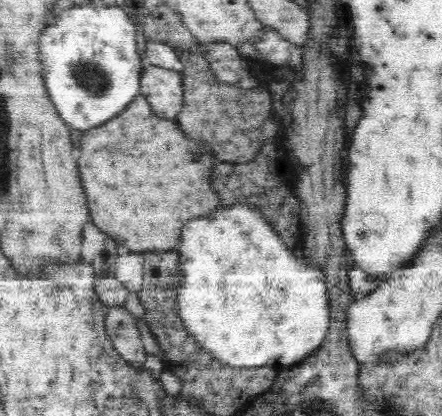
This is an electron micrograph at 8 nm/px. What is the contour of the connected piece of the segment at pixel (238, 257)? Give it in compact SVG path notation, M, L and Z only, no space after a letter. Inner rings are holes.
M235 204L231 207L218 207L215 211L212 211L211 214L209 214L208 216L209 218L197 218L197 220L191 220L191 222L187 222L187 226L183 228L181 244L177 249L178 253L180 254L180 262L182 269L182 288L179 289L177 301L178 313L181 315L183 326L185 326L186 329L190 331L190 334L194 335L195 340L198 340L199 342L199 346L205 348L207 351L210 351L210 353L214 355L214 358L217 358L219 362L226 363L227 366L234 366L235 368L255 368L255 366L269 365L271 367L274 367L275 370L282 370L287 369L288 367L291 367L300 362L303 362L303 360L315 354L315 350L322 346L330 325L330 299L328 298L326 293L326 281L321 266L318 266L317 262L311 262L310 258L307 258L309 259L309 262L305 262L303 258L295 258L295 256L293 256L293 254L289 252L289 246L287 246L287 244L282 241L282 237L278 234L278 231L274 230L274 227L271 226L269 222L265 222L265 220L261 218L261 214L259 214L259 212L255 210L255 208L249 208L249 206L245 206L245 204Z

